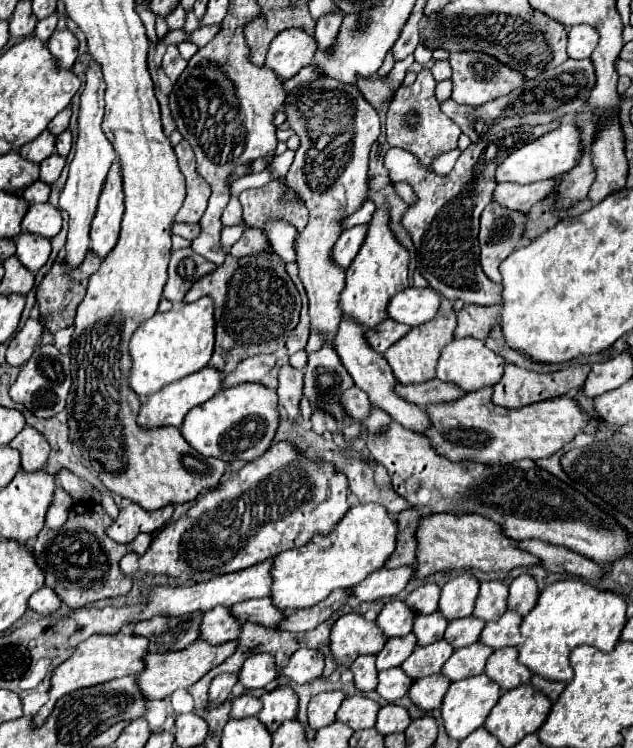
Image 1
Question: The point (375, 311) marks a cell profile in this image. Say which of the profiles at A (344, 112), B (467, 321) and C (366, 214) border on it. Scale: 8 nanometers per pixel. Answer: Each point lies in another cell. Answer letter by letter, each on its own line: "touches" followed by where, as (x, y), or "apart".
A: touches (340, 294)
B: apart
C: touches (372, 214)

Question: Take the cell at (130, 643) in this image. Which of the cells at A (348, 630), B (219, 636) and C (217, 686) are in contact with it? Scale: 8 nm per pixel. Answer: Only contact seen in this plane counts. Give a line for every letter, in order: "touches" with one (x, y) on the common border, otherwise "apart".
A: apart
B: apart
C: apart

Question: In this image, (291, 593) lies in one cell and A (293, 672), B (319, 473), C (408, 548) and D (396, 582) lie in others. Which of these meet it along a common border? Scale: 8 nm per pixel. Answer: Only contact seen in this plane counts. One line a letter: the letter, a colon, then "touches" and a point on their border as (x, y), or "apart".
A: apart
B: touches (312, 536)
C: touches (393, 551)
D: touches (365, 578)

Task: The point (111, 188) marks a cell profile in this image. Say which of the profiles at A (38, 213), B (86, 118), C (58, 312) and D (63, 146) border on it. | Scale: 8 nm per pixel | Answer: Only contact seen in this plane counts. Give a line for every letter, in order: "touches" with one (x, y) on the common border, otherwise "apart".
A: apart
B: touches (96, 207)
C: touches (95, 255)
D: apart

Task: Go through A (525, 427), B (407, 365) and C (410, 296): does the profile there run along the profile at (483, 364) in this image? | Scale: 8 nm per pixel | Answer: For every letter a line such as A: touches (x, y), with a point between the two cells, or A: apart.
A: touches (479, 388)
B: touches (439, 356)
C: apart

